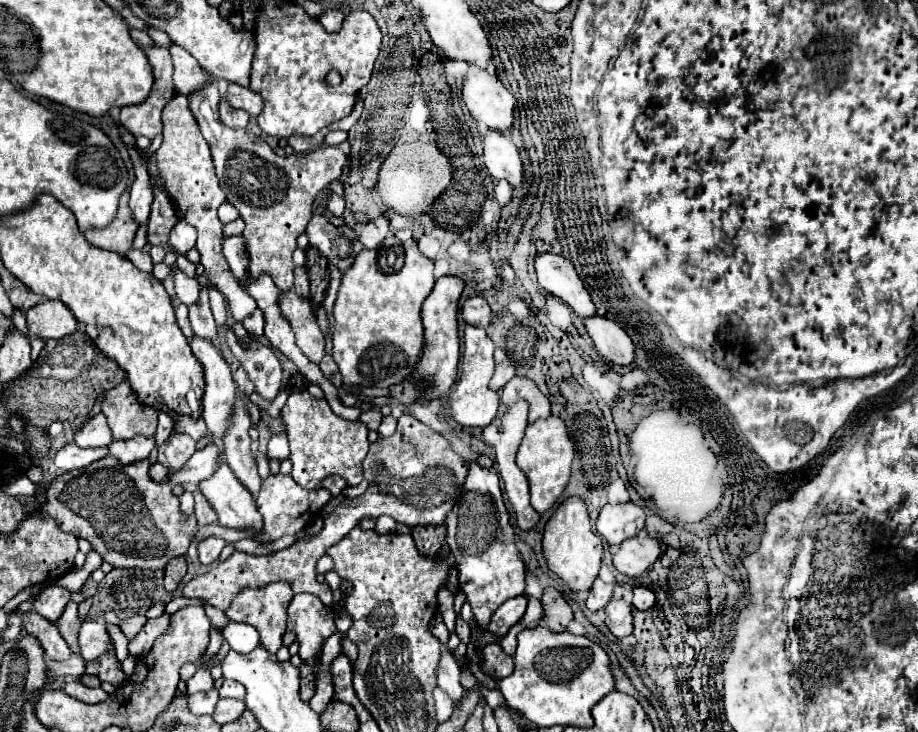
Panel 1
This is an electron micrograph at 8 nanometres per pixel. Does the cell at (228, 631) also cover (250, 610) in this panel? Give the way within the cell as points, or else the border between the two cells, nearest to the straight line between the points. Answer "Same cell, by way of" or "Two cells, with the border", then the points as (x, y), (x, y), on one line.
Two cells, with the border (230, 622), (239, 622), (252, 625), (259, 632), (261, 646)

